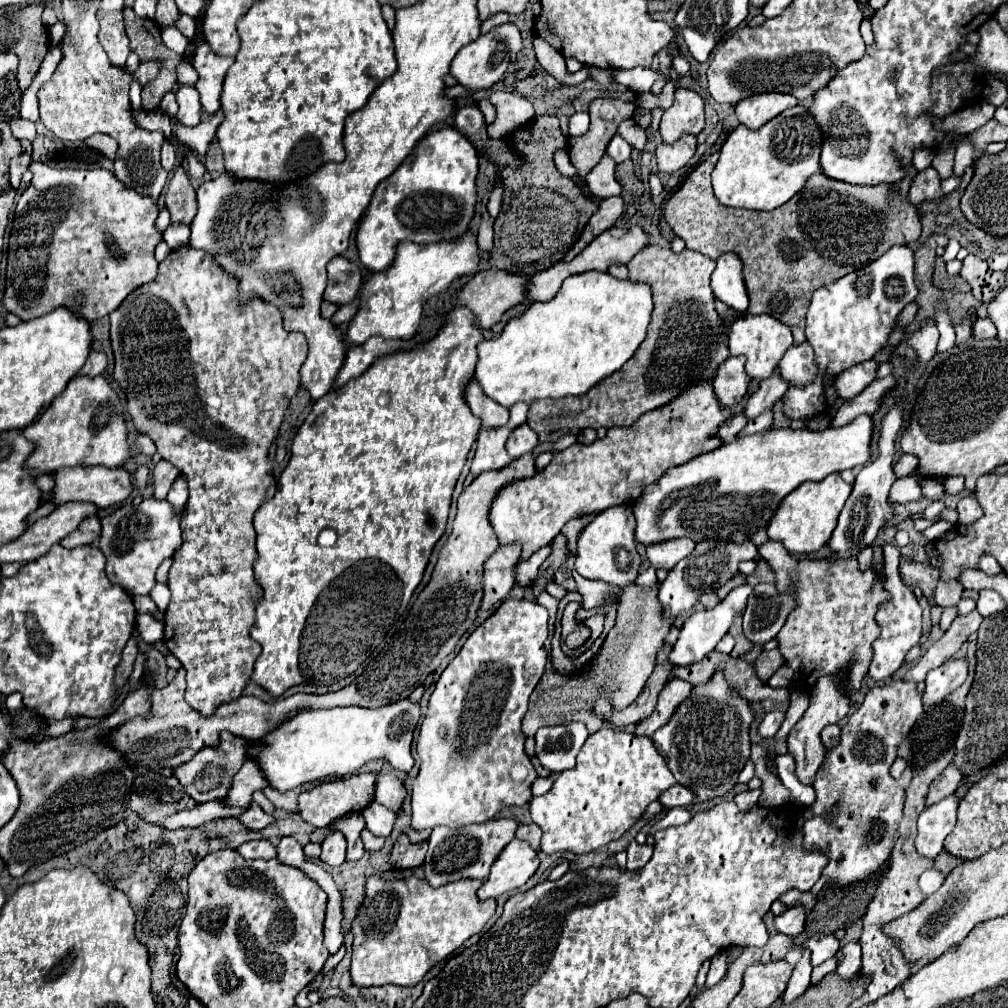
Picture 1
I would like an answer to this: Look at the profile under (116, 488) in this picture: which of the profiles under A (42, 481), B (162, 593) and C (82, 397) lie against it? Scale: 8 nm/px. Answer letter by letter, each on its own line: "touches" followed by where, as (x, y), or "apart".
A: touches (53, 486)
B: apart
C: touches (89, 466)

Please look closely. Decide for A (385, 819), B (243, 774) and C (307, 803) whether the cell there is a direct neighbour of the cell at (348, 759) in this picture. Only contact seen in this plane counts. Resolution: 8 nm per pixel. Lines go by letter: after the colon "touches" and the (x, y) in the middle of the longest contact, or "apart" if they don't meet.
A: apart
B: touches (261, 770)
C: touches (335, 779)

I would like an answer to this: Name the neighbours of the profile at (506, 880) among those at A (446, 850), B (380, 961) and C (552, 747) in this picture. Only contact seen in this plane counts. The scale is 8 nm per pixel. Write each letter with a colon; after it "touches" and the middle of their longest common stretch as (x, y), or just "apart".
A: touches (496, 857)
B: touches (477, 894)
C: apart

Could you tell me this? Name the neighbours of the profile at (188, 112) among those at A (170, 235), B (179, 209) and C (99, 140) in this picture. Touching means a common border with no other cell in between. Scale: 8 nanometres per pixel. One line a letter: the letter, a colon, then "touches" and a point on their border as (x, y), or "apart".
A: apart
B: apart
C: apart

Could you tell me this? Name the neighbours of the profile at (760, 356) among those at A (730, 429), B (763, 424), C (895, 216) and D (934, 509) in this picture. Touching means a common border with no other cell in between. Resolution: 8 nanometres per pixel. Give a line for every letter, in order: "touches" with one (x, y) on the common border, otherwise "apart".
A: apart
B: apart
C: touches (775, 319)
D: apart

